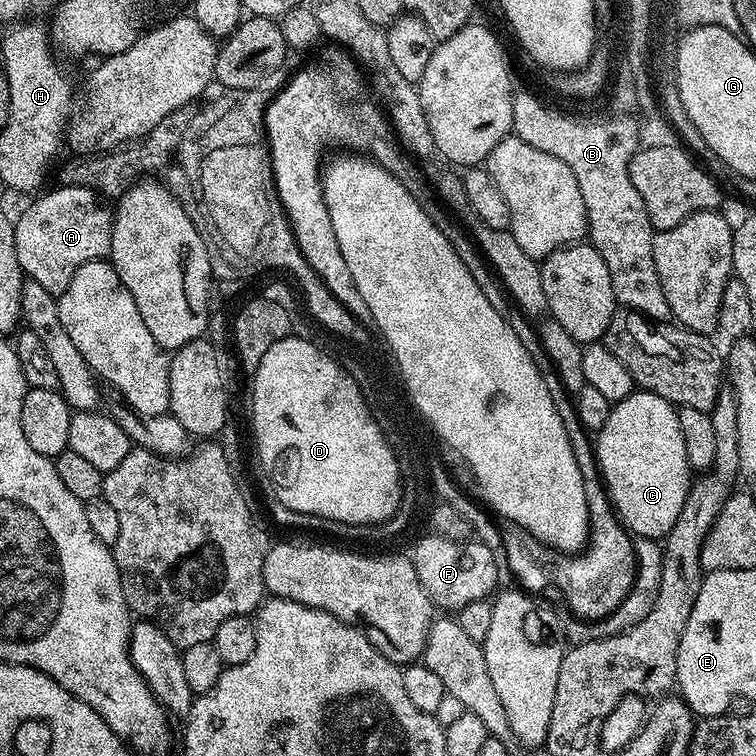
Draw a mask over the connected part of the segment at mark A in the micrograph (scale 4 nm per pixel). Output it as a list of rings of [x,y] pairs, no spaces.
[[[56,186],[53,189],[37,195],[33,199],[37,200],[26,205],[20,217],[15,217],[14,246],[25,277],[59,298],[66,286],[70,286],[70,278],[78,274],[78,266],[105,259],[111,253],[114,212],[105,197],[89,188]]]

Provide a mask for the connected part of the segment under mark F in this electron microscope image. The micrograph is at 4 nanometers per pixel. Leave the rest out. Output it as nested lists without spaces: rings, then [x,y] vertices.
[[[434,537],[433,540],[425,540],[417,549],[414,566],[426,594],[437,609],[459,610],[466,606],[466,602],[478,602],[497,591],[498,565],[494,562],[494,554],[484,544]]]

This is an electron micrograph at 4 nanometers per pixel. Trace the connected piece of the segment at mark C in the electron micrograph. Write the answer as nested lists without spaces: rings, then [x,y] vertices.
[[[633,390],[627,398],[619,400],[617,404],[612,405],[610,418],[606,418],[606,426],[595,433],[594,447],[596,450],[596,463],[600,465],[600,475],[604,482],[604,487],[608,490],[608,498],[612,502],[613,508],[616,509],[616,515],[620,517],[625,528],[628,529],[632,536],[645,536],[657,542],[663,541],[668,531],[678,522],[678,514],[682,514],[682,506],[688,501],[688,490],[690,487],[690,469],[686,462],[686,442],[682,442],[682,426],[678,426],[678,411],[666,398],[662,398],[653,392],[643,390]]]

